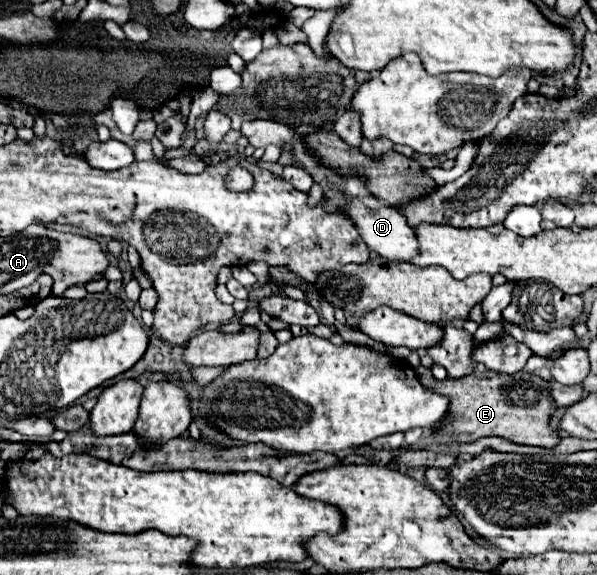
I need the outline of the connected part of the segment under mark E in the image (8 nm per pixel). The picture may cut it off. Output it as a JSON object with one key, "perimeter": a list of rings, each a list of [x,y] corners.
{"perimeter":[[[424,365],[416,367],[414,371],[422,385],[450,399],[448,415],[436,429],[438,435],[466,439],[466,443],[474,443],[482,437],[496,435],[518,445],[534,445],[534,447],[548,447],[548,449],[552,449],[560,441],[558,429],[550,421],[556,407],[554,403],[550,403],[550,395],[546,391],[548,383],[536,375],[534,377],[530,373],[502,375],[490,369],[478,369],[466,375],[464,379],[436,381],[430,369]]]}

